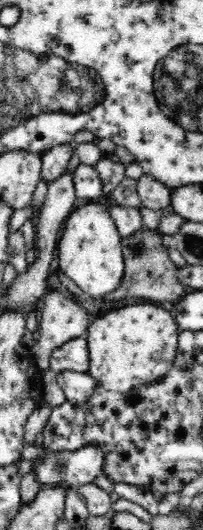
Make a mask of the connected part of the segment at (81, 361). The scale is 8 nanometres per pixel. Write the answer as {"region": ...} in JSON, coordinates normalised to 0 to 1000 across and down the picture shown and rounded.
{"region":[[[369,638],[256,662],[241,692],[266,702],[360,698],[365,702],[438,702],[438,653],[429,640]]]}

